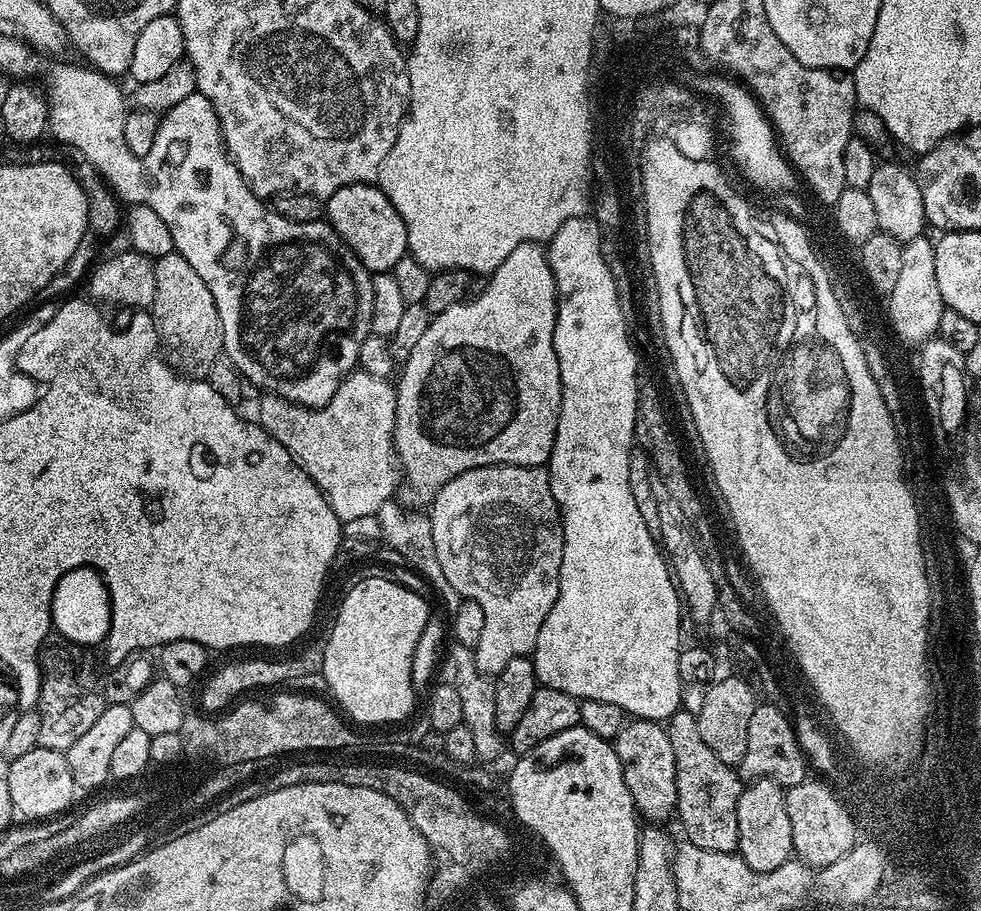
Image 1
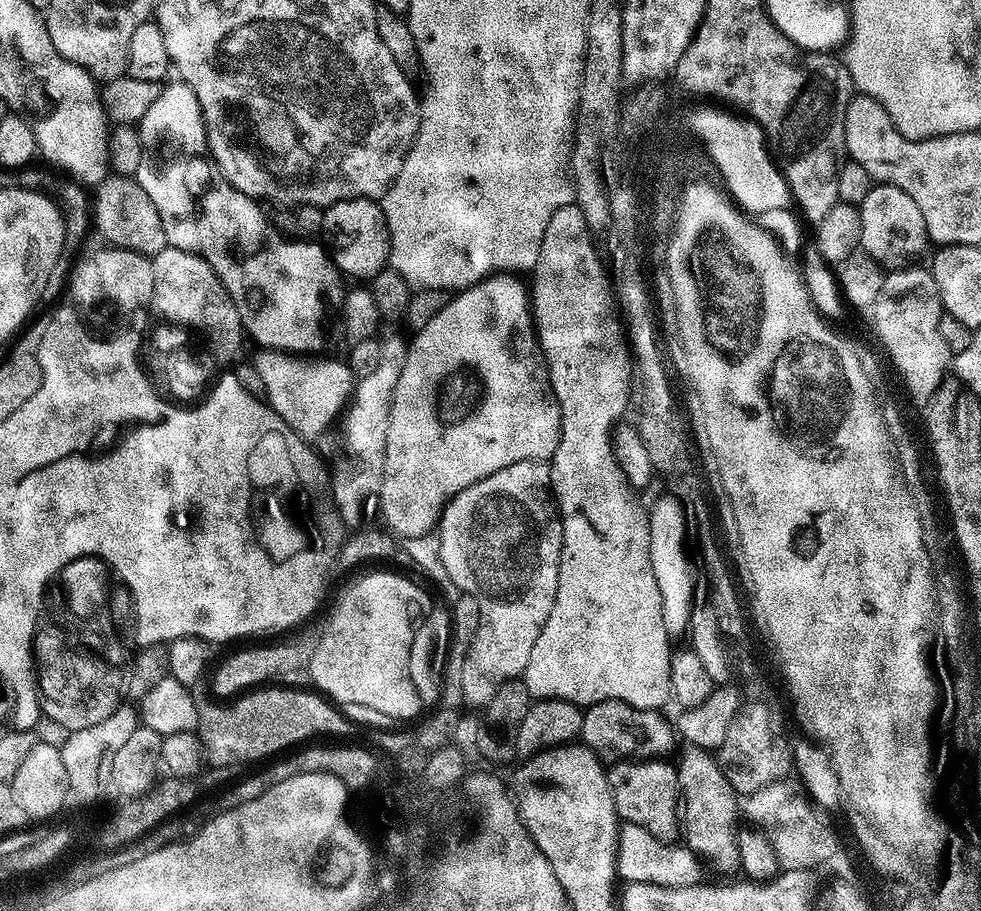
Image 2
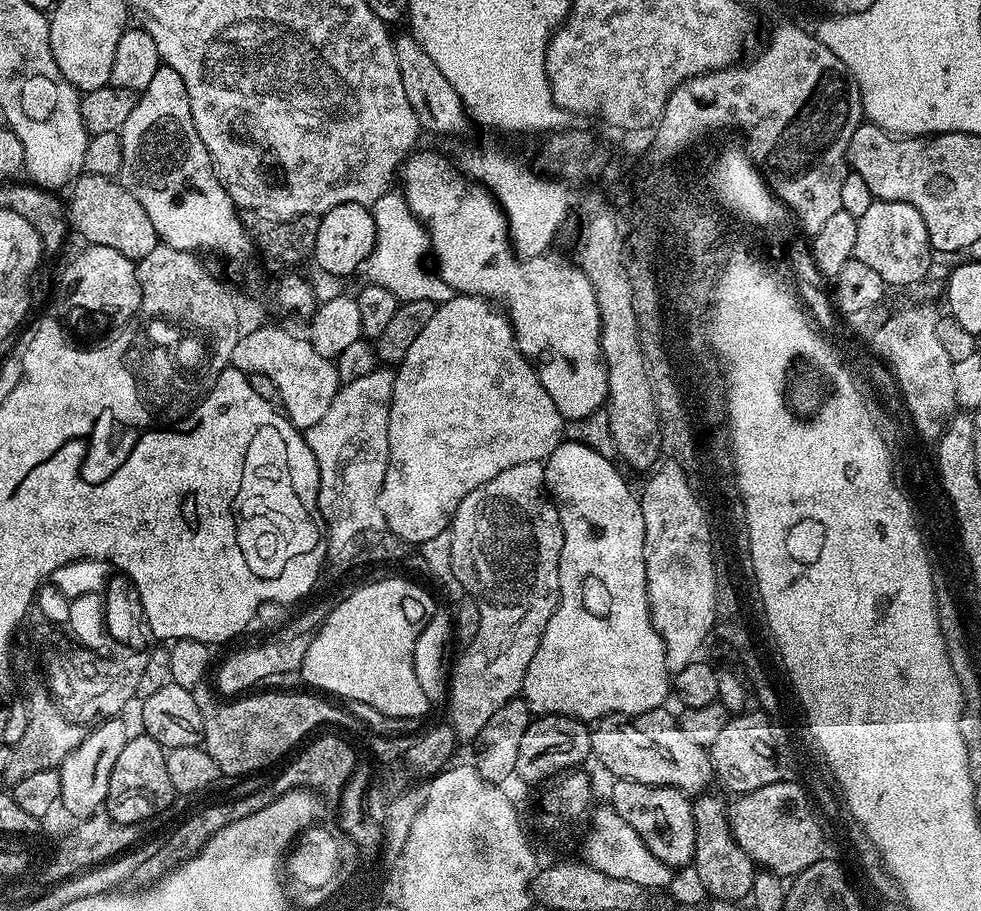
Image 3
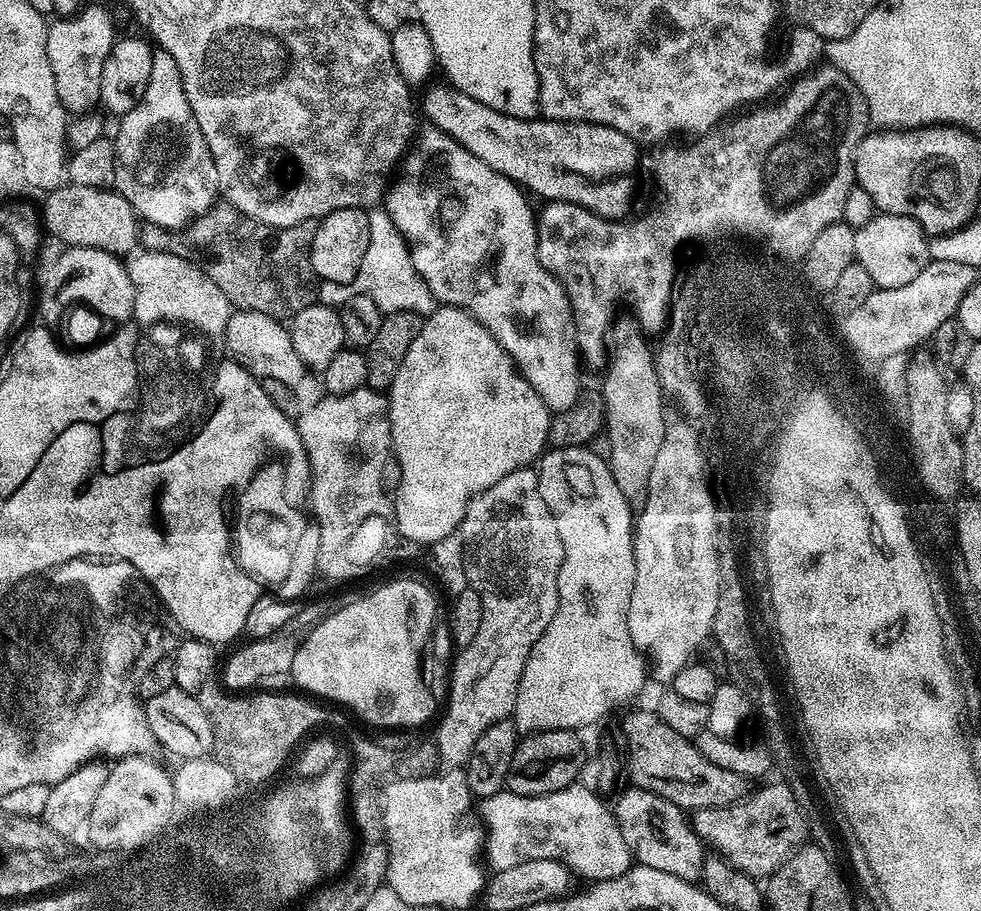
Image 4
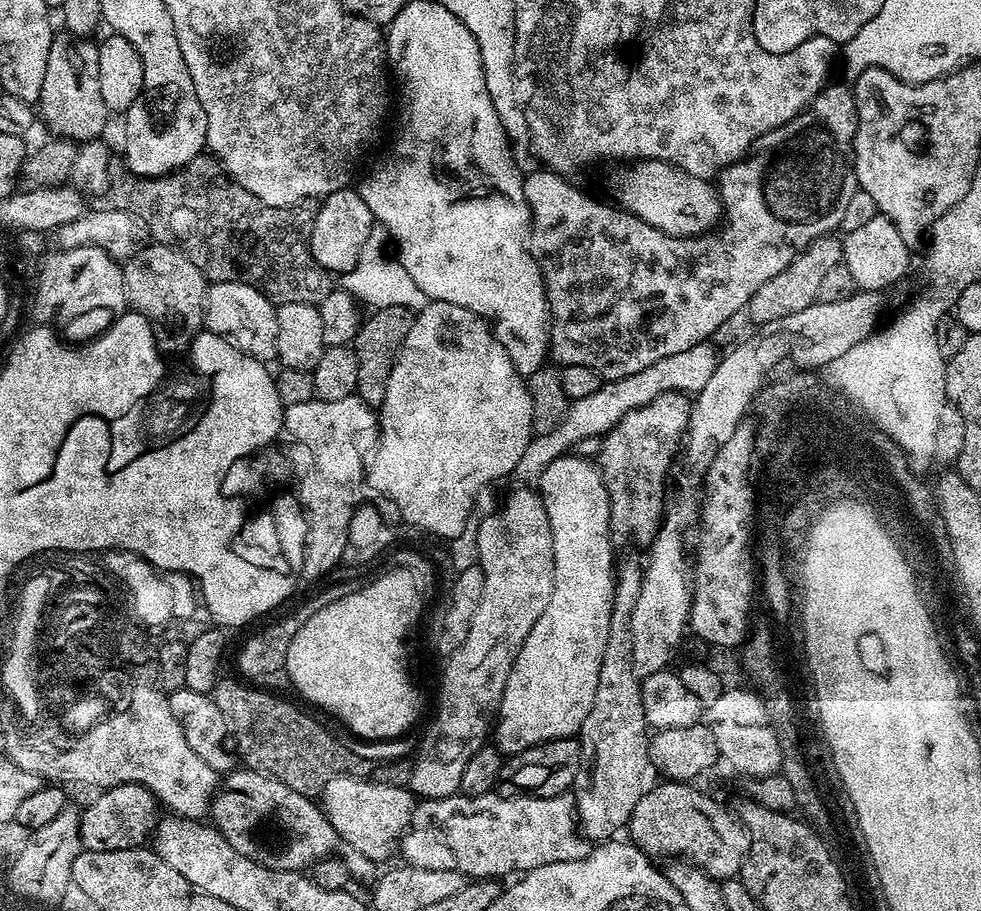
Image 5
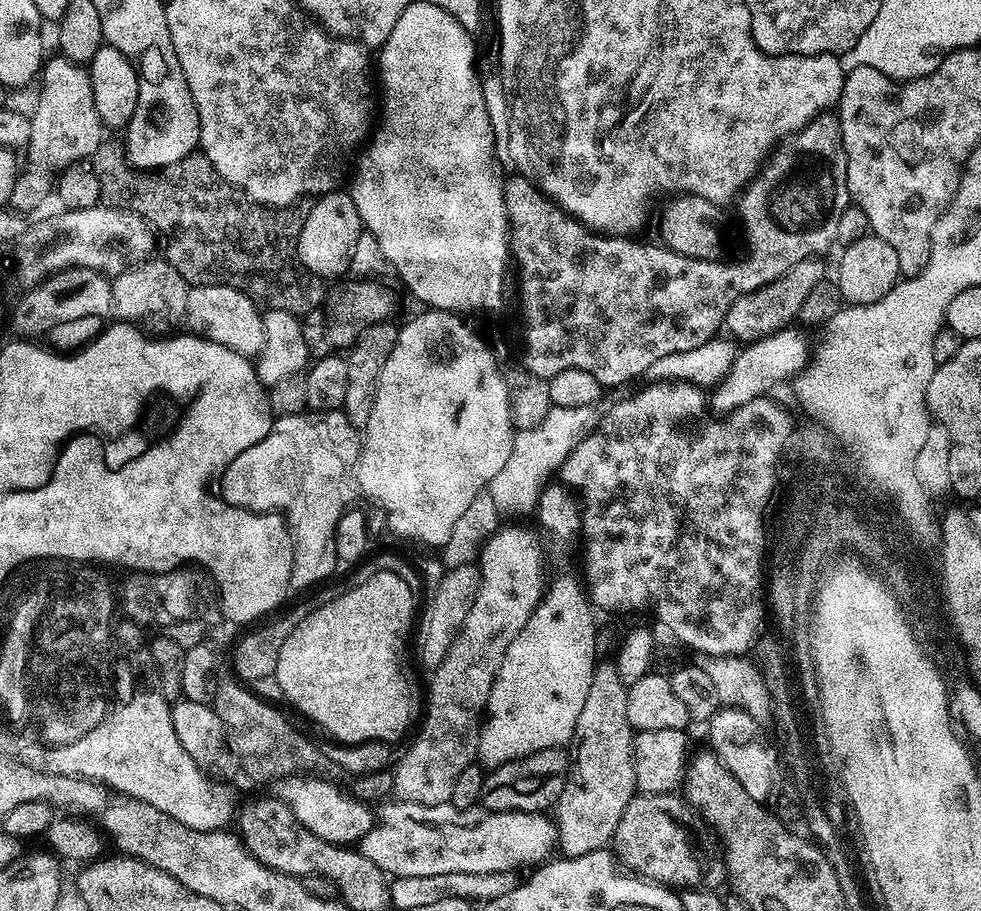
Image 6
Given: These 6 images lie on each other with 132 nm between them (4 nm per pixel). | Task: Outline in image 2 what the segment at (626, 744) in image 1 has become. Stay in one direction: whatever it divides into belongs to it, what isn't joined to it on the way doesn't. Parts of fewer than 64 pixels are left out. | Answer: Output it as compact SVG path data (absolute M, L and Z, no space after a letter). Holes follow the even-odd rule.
M629 758L613 763L607 769L610 790L614 794L616 813L624 824L642 826L654 838L672 842L681 835L680 783L676 764L664 758Z

